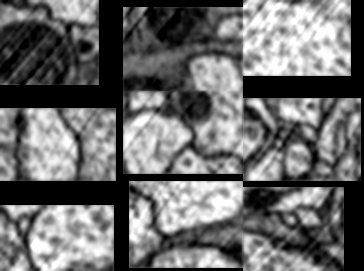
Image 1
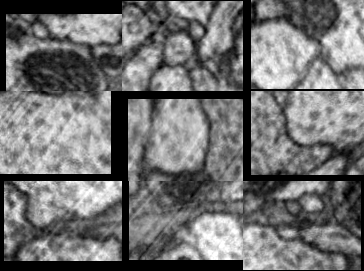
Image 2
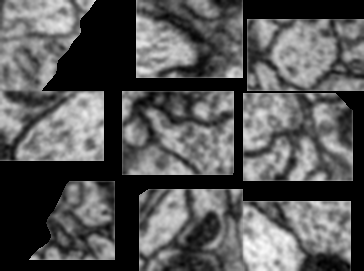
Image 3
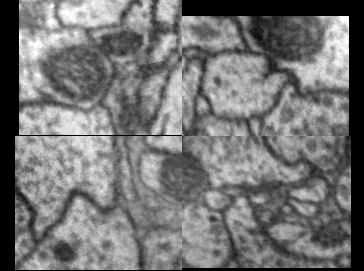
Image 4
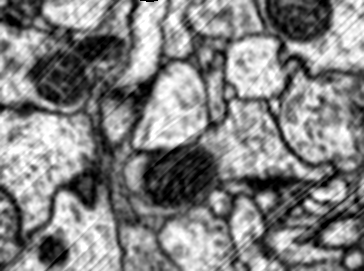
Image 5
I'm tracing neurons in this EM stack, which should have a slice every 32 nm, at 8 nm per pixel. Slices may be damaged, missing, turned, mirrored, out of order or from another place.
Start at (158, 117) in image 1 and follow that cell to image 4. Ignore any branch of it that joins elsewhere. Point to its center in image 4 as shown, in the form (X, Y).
(238, 82)

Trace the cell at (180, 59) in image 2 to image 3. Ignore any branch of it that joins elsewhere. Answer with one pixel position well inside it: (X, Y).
(107, 252)

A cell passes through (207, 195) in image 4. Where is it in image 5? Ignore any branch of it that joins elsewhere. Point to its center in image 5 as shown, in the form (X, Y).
(219, 202)

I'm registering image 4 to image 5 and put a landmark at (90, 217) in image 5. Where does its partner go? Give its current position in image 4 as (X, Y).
(106, 217)

